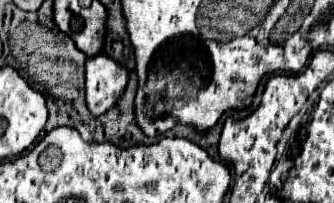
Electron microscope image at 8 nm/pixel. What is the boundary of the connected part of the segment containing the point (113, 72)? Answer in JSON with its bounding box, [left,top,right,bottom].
[85,55,127,117]

